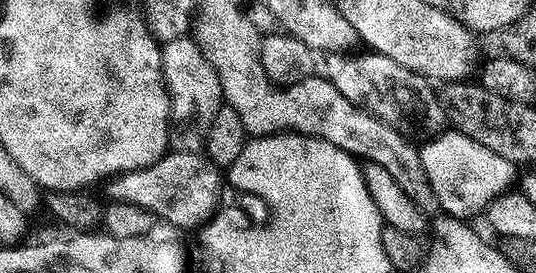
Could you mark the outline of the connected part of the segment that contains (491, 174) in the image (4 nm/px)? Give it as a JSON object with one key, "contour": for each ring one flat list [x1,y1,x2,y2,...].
{"contour":[[444,131,433,136,428,145,422,145,420,152,424,163,424,173,434,192,437,206,450,217,471,219,485,214,490,204,511,188,516,166,513,161,488,151,484,143,468,139,468,135,457,131]]}

